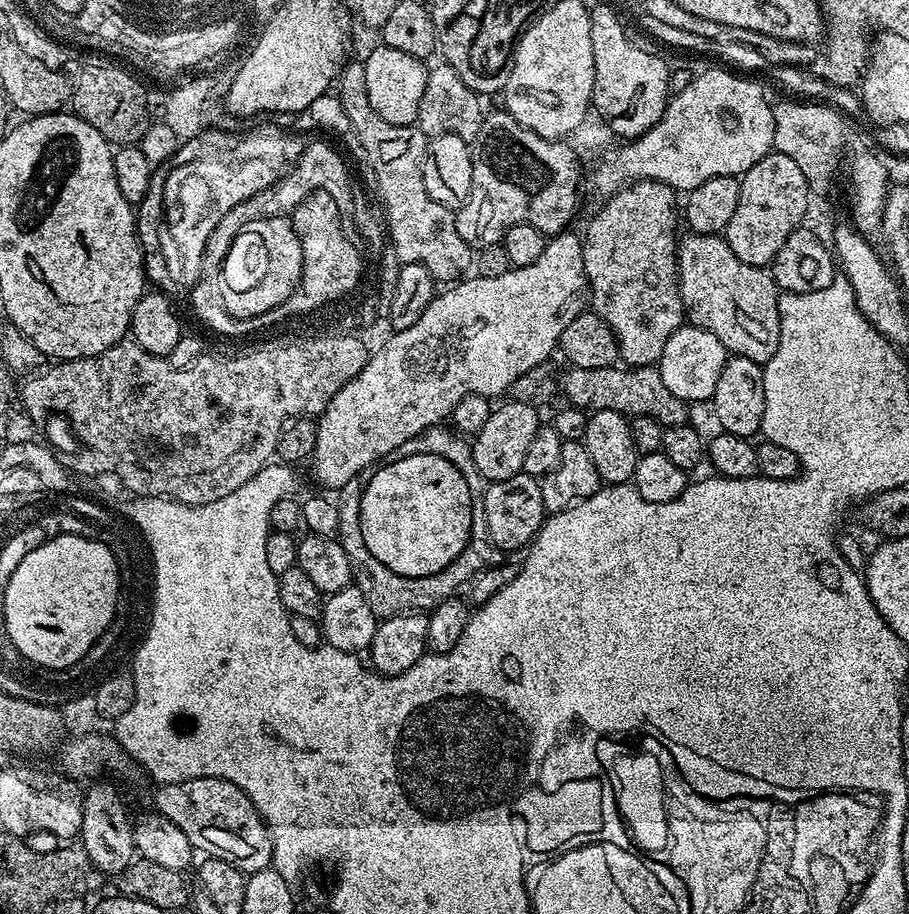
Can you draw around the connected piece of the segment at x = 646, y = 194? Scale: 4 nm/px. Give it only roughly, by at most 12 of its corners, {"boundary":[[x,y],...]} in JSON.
{"boundary":[[638,180],[582,232],[591,311],[620,360],[685,323],[678,196]]}

